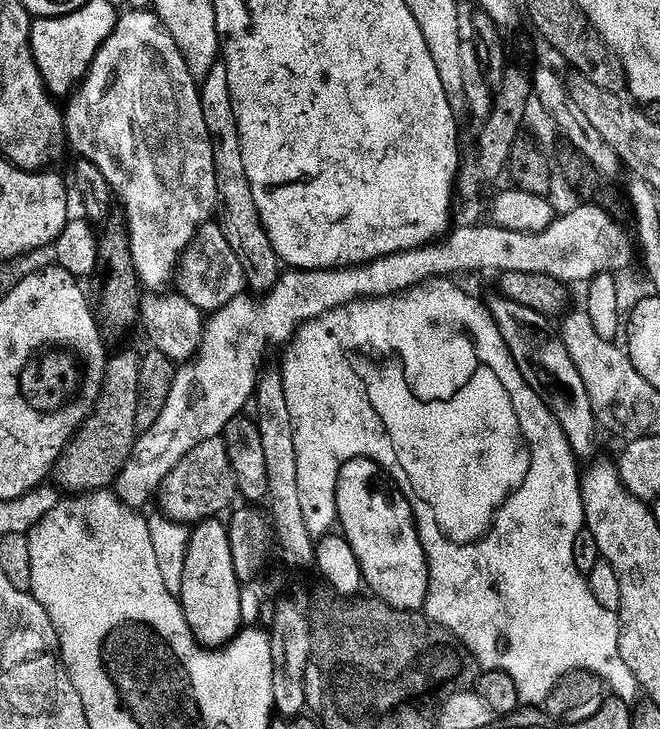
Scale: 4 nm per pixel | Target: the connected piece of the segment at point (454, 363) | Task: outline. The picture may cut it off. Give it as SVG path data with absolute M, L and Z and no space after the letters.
M448 278L432 279L406 292L368 299L368 316L372 316L372 324L376 324L376 328L372 328L372 332L376 332L376 352L390 354L392 350L398 350L404 356L412 354L416 360L414 366L418 388L460 388L470 380L474 366L480 364L480 360L472 360L472 348L476 348L476 332L480 332L480 311L485 305L474 297L467 296L452 282Z

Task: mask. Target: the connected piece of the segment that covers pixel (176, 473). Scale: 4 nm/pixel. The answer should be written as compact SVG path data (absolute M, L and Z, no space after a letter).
M225 437L206 440L192 450L174 469L158 493L165 515L172 520L197 524L203 520L215 519L238 500L235 472L229 456L228 442Z

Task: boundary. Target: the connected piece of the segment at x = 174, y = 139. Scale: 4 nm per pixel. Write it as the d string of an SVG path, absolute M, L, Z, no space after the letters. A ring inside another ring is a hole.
M155 11L149 12L128 12L119 17L116 22L116 28L110 34L110 38L100 47L98 54L92 60L92 69L89 70L84 78L83 84L80 85L75 93L72 104L72 116L70 112L70 140L76 143L77 157L94 162L94 166L98 166L100 173L110 182L115 199L124 203L123 215L127 219L128 232L130 238L130 246L132 247L133 260L140 276L140 283L145 289L164 288L168 283L173 283L174 277L177 275L181 260L184 253L188 251L194 244L194 241L200 235L200 228L206 224L208 219L212 220L208 212L217 215L218 210L213 208L212 204L188 204L188 196L204 196L204 200L212 200L212 173L216 169L216 150L215 148L208 152L208 144L184 144L184 140L190 139L194 134L192 128L188 128L188 115L192 112L192 103L198 100L198 80L195 80L193 69L189 68L188 61L184 58L184 53L176 44L176 40L172 37L171 32L164 27L159 15ZM188 156L192 156L192 160L196 160L196 156L200 156L200 160L196 160L196 164L192 164L192 168L200 168L200 172L204 172L204 176L200 176L200 172L196 172L196 176L192 176L192 172L188 172Z

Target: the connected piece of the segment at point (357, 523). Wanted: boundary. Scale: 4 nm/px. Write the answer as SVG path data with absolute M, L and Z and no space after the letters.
M365 459L364 484L348 484L342 482L337 488L337 506L339 508L339 523L343 535L352 543L356 557L364 568L364 579L370 578L375 585L380 586L396 604L408 612L423 609L430 599L430 556L426 551L422 532L416 529L416 516L412 513L412 504L392 485L387 471L376 459Z

